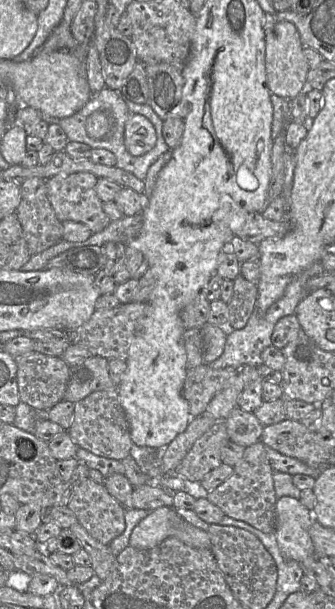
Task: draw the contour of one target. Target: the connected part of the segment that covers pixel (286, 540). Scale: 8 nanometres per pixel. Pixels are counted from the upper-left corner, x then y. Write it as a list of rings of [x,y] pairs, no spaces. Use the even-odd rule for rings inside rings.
[[[283,496],[277,499],[275,508],[275,535],[283,557],[299,563],[315,558],[309,528],[314,518],[296,498]]]

